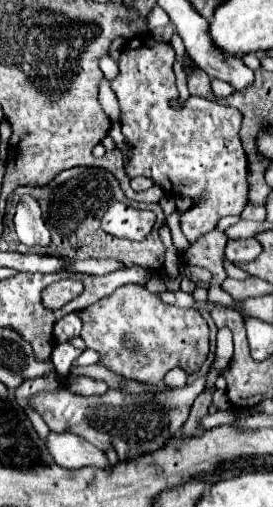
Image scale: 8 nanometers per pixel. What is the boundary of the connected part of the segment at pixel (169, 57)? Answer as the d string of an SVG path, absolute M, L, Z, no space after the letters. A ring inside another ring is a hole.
M150 34L134 36L132 40L128 40L118 64L124 64L124 66L120 68L118 78L112 82L112 90L118 98L122 118L132 120L132 130L122 130L124 140L130 146L126 174L130 178L148 176L158 186L162 186L162 190L168 194L192 196L194 204L182 214L180 228L186 240L194 244L202 234L210 232L210 226L212 230L216 228L210 222L218 224L218 220L224 216L240 214L244 206L248 204L248 180L246 180L248 168L246 168L246 154L244 154L240 134L238 134L240 124L242 124L242 114L232 106L210 102L206 98L190 98L182 104L180 110L176 110L172 106L172 102L178 100L178 88L176 88L176 78L172 70L174 48L164 42L156 42Z

